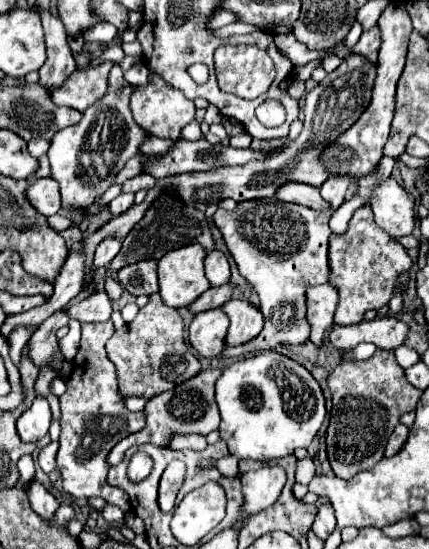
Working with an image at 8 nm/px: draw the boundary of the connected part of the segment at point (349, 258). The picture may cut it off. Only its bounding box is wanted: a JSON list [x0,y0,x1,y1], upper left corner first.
[329,205,411,325]

